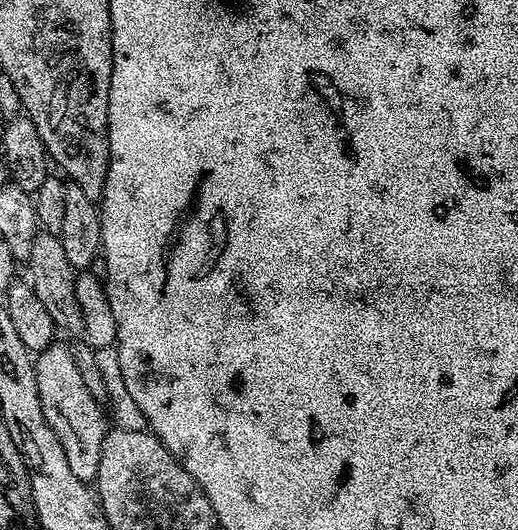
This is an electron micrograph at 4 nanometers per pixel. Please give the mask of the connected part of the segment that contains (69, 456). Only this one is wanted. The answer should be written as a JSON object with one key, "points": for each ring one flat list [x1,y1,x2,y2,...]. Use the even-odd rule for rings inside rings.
{"points":[[53,342,46,350,38,353,34,363,42,414,48,425,56,431,58,442,62,442,66,462,70,462,70,470,74,470,74,478,85,482,95,481,98,462,102,458,102,442,106,435,105,409,86,390,72,348,68,349,60,342]]}

